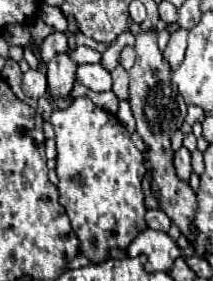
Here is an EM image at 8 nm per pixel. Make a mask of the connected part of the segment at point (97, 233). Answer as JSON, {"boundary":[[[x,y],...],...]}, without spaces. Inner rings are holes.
{"boundary":[[[77,97],[65,111],[53,111],[49,123],[53,125],[57,143],[55,171],[59,177],[59,203],[71,219],[81,255],[91,263],[103,263],[109,259],[113,247],[129,247],[147,229],[145,195],[141,189],[147,173],[143,155],[117,117],[97,107],[89,97]]]}

